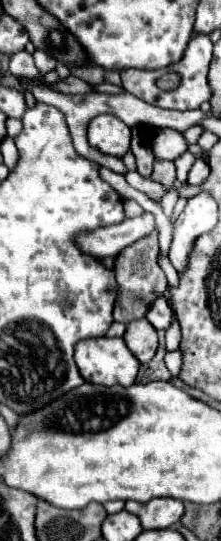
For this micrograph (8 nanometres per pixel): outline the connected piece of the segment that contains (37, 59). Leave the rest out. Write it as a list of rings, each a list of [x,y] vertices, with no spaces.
[[[36,50],[36,52],[34,52],[34,64],[36,64],[38,72],[44,76],[46,72],[54,70],[56,60],[54,60],[54,58],[50,58],[50,56],[48,56],[46,52],[42,52],[42,50]]]

